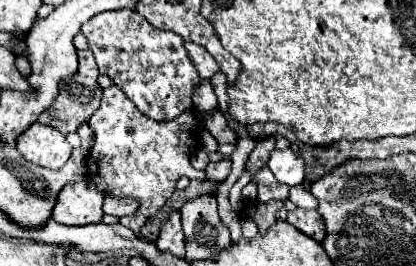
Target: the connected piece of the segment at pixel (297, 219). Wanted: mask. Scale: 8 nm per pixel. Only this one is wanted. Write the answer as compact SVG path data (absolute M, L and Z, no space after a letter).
M295 208L293 212L289 212L287 222L293 224L297 230L301 230L303 234L307 234L309 238L323 242L325 238L325 230L323 230L323 218L317 210L303 210L303 208Z

